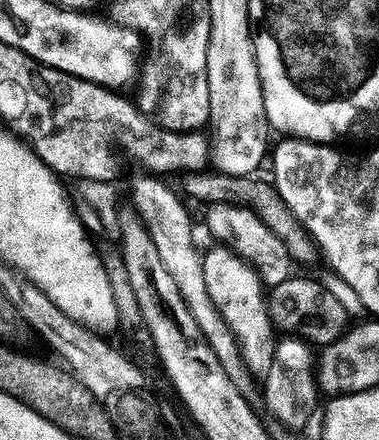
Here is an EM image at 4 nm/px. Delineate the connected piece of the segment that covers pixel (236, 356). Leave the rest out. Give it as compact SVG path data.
M141 176L133 182L133 206L137 209L136 217L146 233L155 244L155 252L159 254L162 266L167 270L175 288L187 306L187 312L194 317L194 322L199 326L199 332L203 334L211 352L218 357L219 364L223 366L223 372L236 384L243 395L252 395L254 375L245 367L245 361L241 359L241 350L237 347L237 338L231 332L231 328L223 320L223 316L215 308L211 296L207 292L207 280L205 279L205 263L202 251L197 251L193 243L193 222L185 211L186 203L176 193L172 194L164 186L162 179L157 176Z

